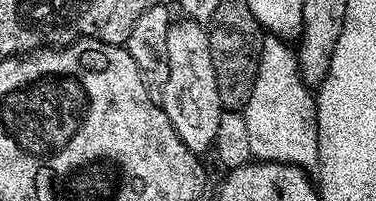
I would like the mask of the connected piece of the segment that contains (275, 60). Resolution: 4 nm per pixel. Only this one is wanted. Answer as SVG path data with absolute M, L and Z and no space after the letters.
M265 34L262 57L258 65L258 81L254 81L254 93L250 93L250 101L242 109L242 114L246 121L246 133L250 136L250 153L257 160L280 161L285 157L296 157L292 155L314 157L318 153L316 96L300 78L300 66L296 60L296 52L285 40Z

